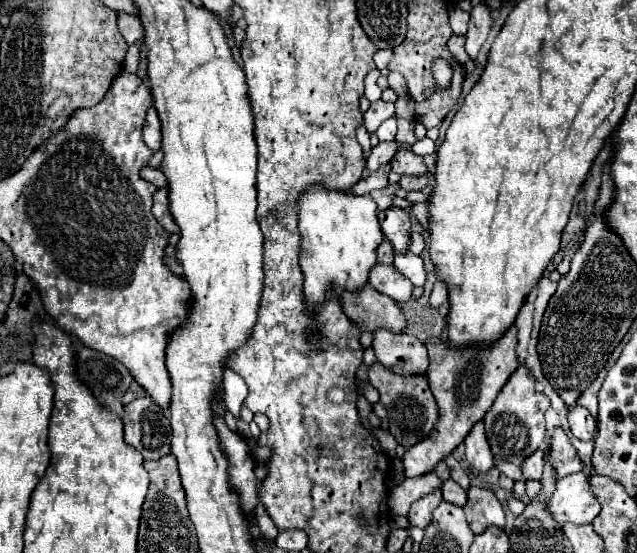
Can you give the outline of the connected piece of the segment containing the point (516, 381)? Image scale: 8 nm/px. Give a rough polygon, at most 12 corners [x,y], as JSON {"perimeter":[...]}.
{"perimeter":[[521,364],[483,418],[493,456],[515,464],[545,442],[549,398]]}

